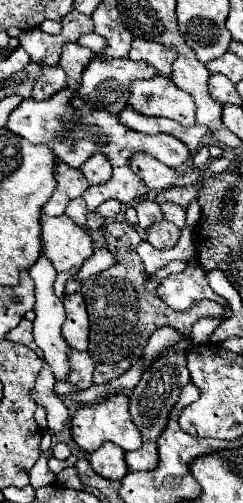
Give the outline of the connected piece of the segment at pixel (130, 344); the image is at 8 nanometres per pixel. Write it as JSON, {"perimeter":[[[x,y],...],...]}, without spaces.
{"perimeter":[[[109,221],[103,229],[105,247],[115,255],[115,265],[91,275],[83,285],[83,299],[87,303],[87,313],[91,321],[91,337],[89,337],[89,353],[95,359],[93,383],[103,385],[113,377],[123,375],[135,361],[139,361],[147,339],[157,329],[169,325],[177,329],[181,335],[189,335],[191,327],[201,317],[223,317],[225,307],[215,301],[197,301],[187,311],[173,311],[157,297],[157,283],[169,275],[183,271],[187,265],[183,261],[171,261],[169,267],[157,271],[155,277],[147,277],[143,269],[143,261],[137,255],[135,247],[145,239],[135,227],[123,221]]]}

